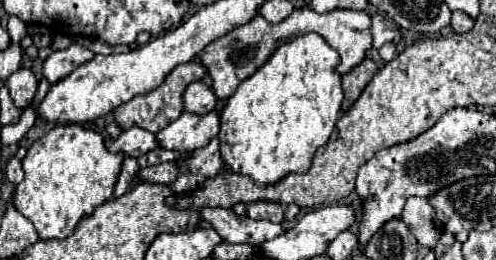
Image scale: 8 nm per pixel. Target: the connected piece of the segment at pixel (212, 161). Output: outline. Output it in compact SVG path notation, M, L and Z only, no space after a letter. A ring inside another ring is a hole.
M212 138L208 146L194 150L194 154L186 160L178 160L180 166L180 178L172 184L174 194L186 194L192 192L200 182L204 182L210 176L216 176L222 170L222 158L218 150L220 140Z

